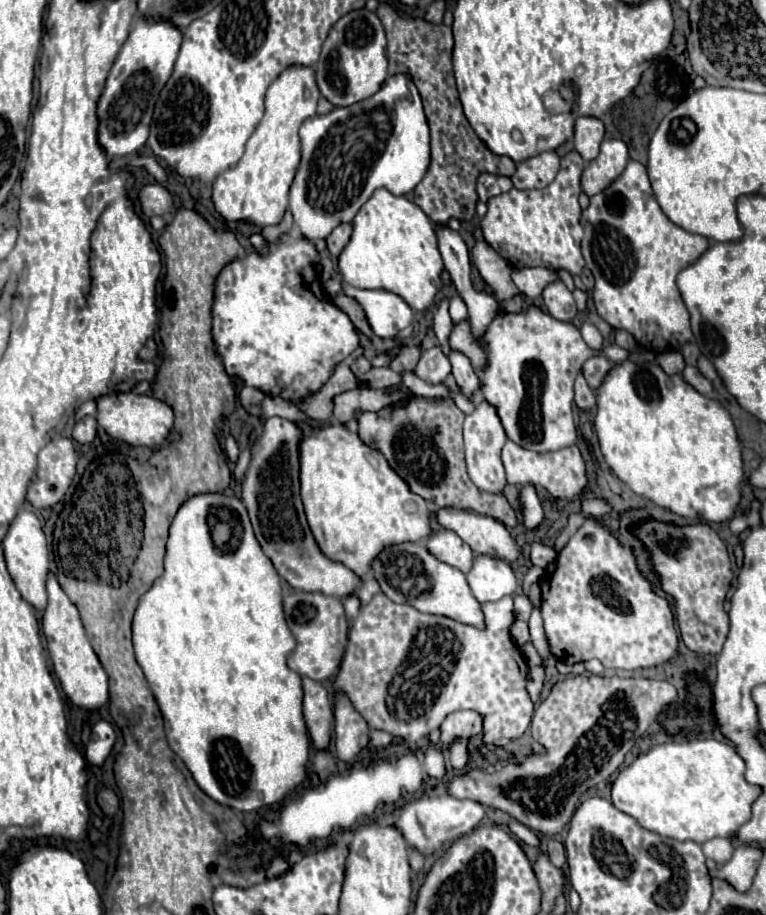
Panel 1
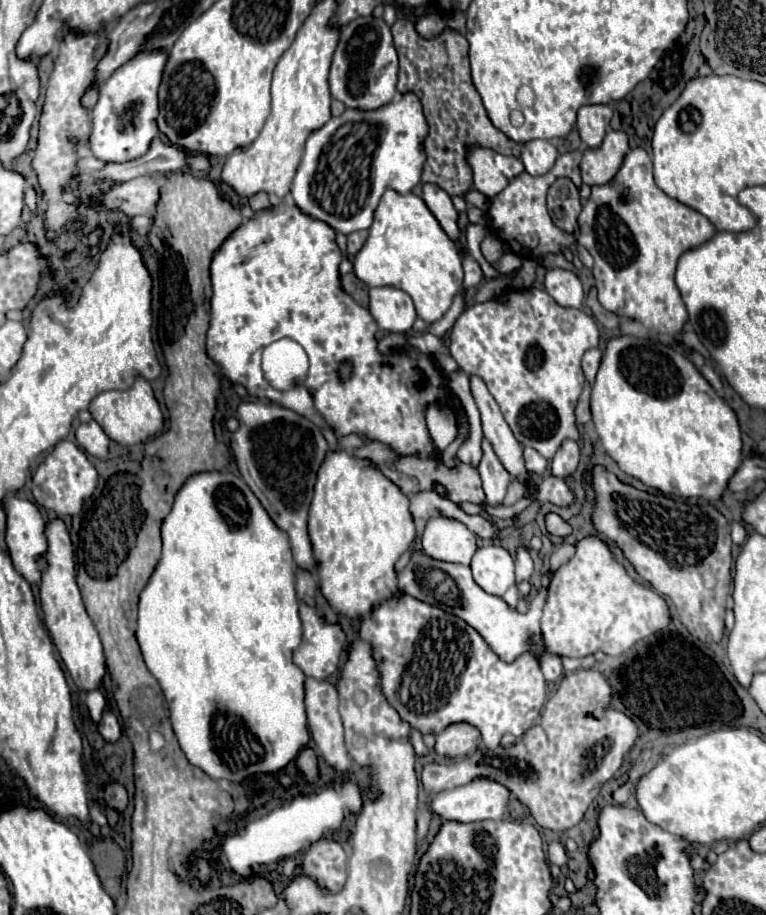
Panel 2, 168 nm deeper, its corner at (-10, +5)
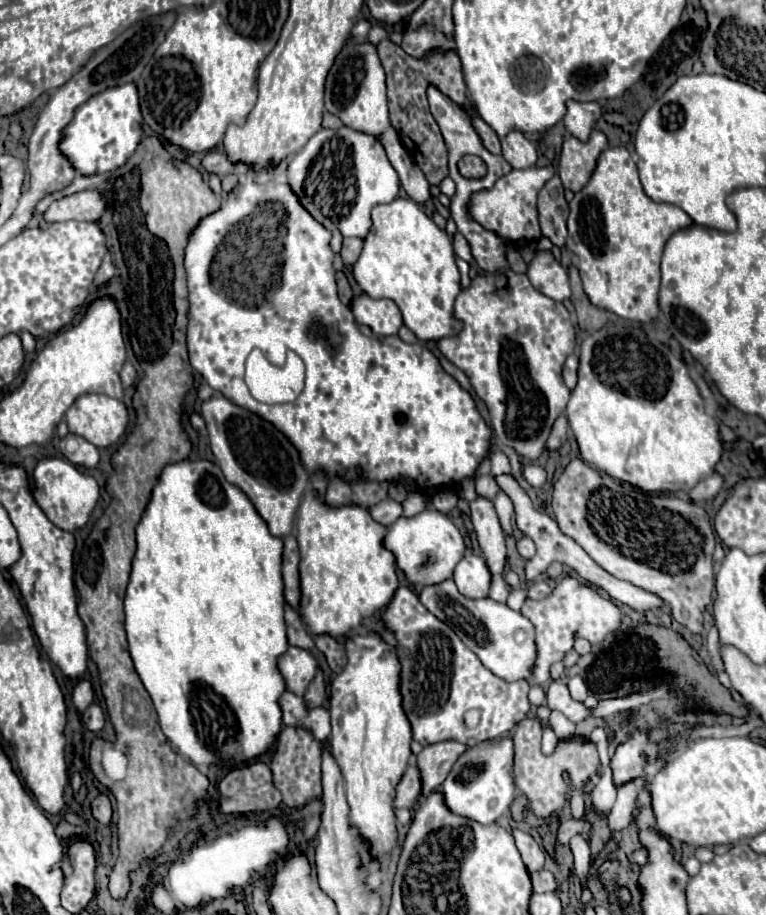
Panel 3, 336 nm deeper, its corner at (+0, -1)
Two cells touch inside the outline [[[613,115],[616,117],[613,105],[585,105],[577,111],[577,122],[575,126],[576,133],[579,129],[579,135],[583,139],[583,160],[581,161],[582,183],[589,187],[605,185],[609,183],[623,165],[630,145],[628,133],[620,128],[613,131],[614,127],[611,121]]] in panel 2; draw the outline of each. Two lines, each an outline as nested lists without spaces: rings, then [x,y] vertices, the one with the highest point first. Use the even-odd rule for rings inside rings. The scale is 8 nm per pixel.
[[[585,105],[577,111],[576,133],[583,139],[583,147],[598,149],[607,130],[612,126],[611,117],[616,117],[613,105]]]
[[[613,126],[607,130],[598,149],[583,147],[582,183],[589,187],[609,183],[617,175],[629,153],[628,133],[620,128],[617,128],[618,131],[613,130]]]

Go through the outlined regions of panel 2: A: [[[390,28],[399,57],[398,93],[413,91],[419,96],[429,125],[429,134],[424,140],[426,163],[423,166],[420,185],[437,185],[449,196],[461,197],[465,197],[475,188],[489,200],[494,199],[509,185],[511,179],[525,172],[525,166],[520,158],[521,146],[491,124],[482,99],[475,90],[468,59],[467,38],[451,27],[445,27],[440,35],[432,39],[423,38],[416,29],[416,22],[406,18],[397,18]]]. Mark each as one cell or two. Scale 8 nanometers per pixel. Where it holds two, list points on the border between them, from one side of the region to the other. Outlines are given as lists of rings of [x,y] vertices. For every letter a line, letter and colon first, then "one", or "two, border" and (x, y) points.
A: two, border (519, 158), (473, 145), (468, 151), (467, 161), (474, 187)

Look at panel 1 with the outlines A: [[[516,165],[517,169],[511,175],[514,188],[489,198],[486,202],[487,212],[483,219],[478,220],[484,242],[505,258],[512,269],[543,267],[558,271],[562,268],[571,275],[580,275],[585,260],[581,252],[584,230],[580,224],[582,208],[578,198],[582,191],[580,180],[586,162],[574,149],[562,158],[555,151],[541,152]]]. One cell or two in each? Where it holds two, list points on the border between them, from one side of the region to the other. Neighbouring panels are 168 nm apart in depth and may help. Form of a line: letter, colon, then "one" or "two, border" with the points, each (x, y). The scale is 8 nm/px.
A: two, border (560, 158), (554, 177), (543, 187), (528, 189), (514, 187)

